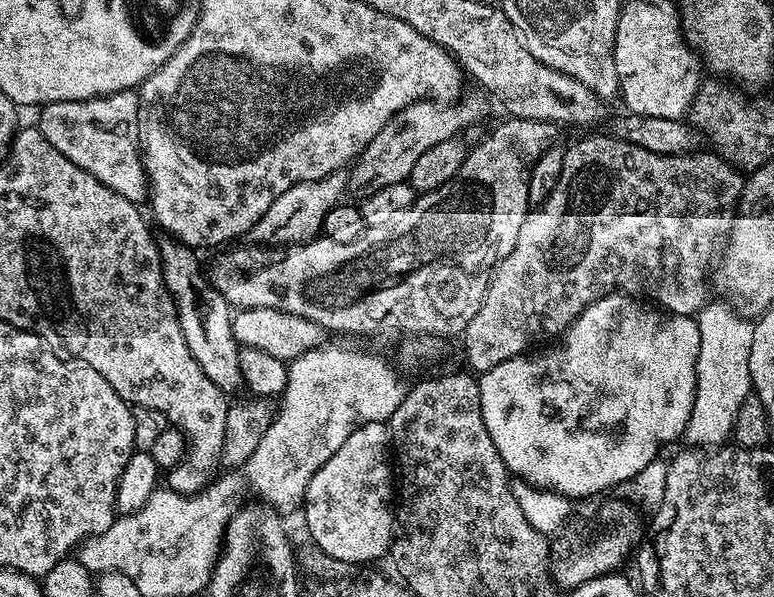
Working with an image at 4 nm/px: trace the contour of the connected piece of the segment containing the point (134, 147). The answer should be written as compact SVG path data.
M135 91L115 92L109 96L99 96L89 100L75 100L74 102L54 102L45 104L39 109L40 132L58 150L58 154L66 154L74 166L94 174L102 186L110 186L122 198L126 198L132 204L143 205L149 199L150 189L148 175L144 172L144 157L142 155L142 105L139 95Z

